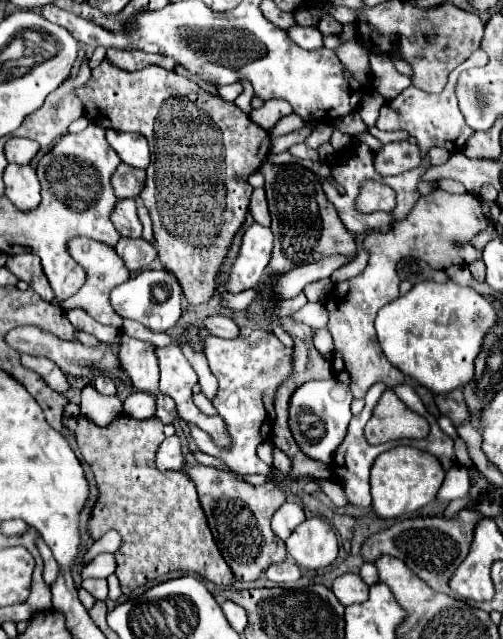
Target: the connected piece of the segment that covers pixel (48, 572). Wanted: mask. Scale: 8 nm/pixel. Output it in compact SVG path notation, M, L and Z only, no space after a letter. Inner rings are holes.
M39 540L37 544L39 544L39 552L43 556L43 564L45 564L43 566L43 580L47 584L53 584L55 582L55 576L59 576L59 564L55 564L55 558L51 556L51 550L45 546L43 540Z

